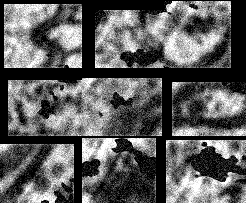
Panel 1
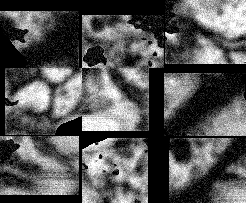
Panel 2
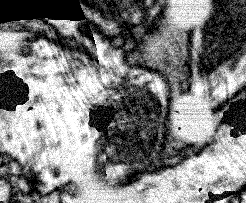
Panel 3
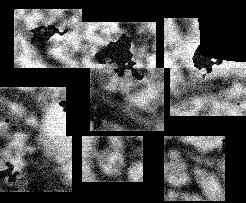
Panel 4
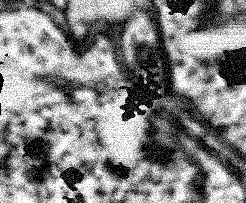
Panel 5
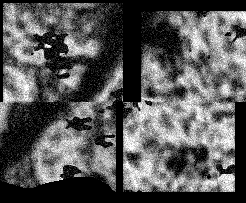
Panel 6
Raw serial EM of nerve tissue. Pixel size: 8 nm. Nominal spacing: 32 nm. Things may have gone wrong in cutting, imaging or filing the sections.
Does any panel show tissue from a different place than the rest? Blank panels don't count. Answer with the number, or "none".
3

